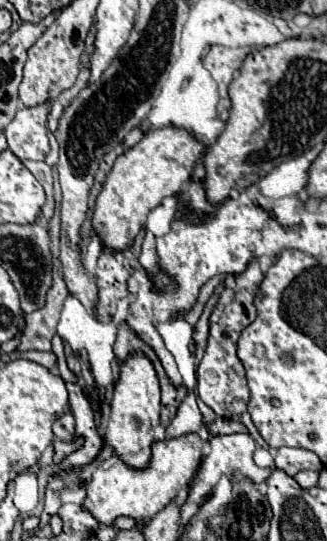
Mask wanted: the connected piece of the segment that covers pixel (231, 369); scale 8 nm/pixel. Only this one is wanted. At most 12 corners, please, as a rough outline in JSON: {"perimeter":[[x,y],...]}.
{"perimeter":[[253,259],[211,315],[197,393],[217,417],[247,411],[237,357],[263,281]]}

